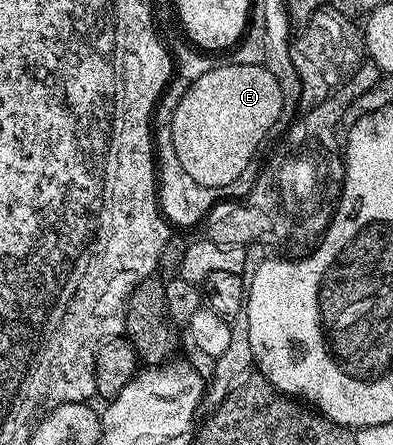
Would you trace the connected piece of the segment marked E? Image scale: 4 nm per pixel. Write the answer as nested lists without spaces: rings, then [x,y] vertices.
[[[241,61],[231,63],[223,62],[224,65],[216,65],[210,72],[204,73],[202,77],[197,79],[190,88],[184,93],[184,97],[180,97],[180,101],[174,104],[174,113],[169,116],[168,126],[172,133],[172,145],[176,145],[176,157],[180,160],[180,165],[184,169],[184,173],[188,173],[188,177],[192,177],[192,181],[196,181],[196,185],[208,185],[209,187],[223,187],[231,181],[236,181],[236,177],[240,177],[240,173],[244,173],[244,169],[248,169],[254,162],[254,154],[258,151],[258,146],[266,139],[266,134],[273,129],[278,123],[278,118],[282,115],[282,106],[286,107],[288,103],[284,90],[279,86],[272,74],[262,68],[260,65],[252,64],[249,61]]]

